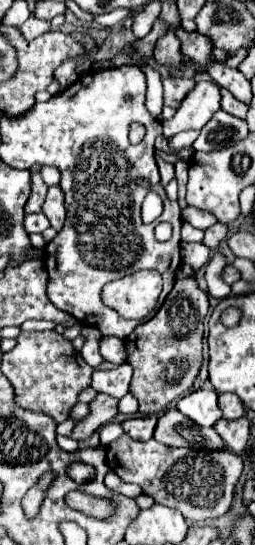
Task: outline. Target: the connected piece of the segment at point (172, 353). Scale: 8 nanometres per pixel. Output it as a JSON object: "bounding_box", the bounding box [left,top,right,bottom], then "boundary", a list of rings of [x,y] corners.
{"bounding_box":[125,278,209,414],"boundary":[[[195,278],[177,280],[161,310],[145,324],[137,326],[125,340],[129,364],[133,366],[131,392],[139,400],[141,414],[165,410],[173,400],[183,396],[195,382],[203,356],[203,320],[209,310],[209,294]]]}

